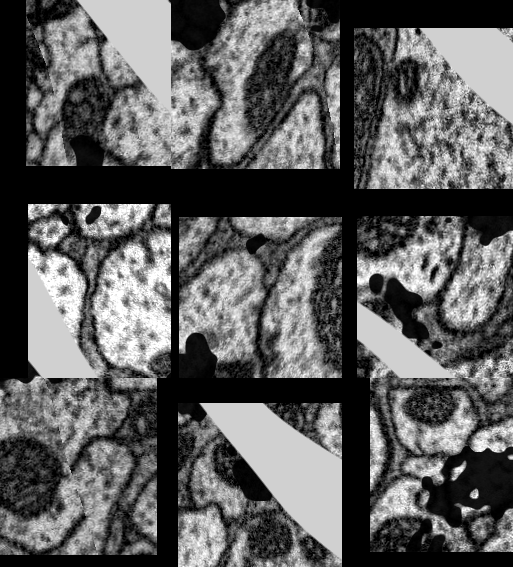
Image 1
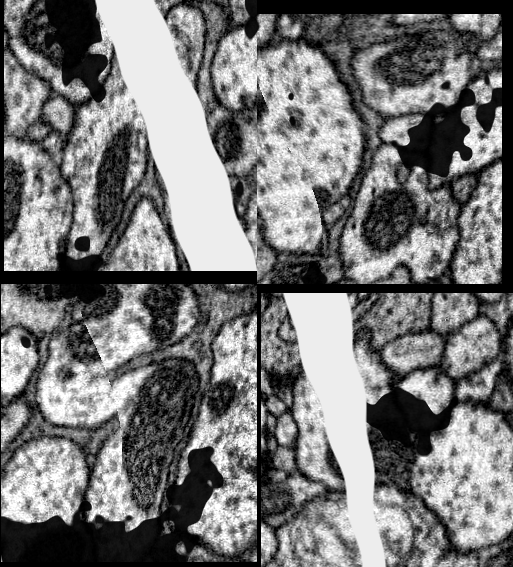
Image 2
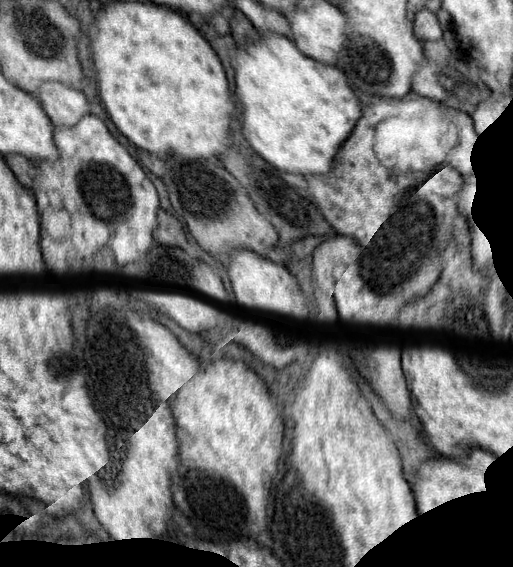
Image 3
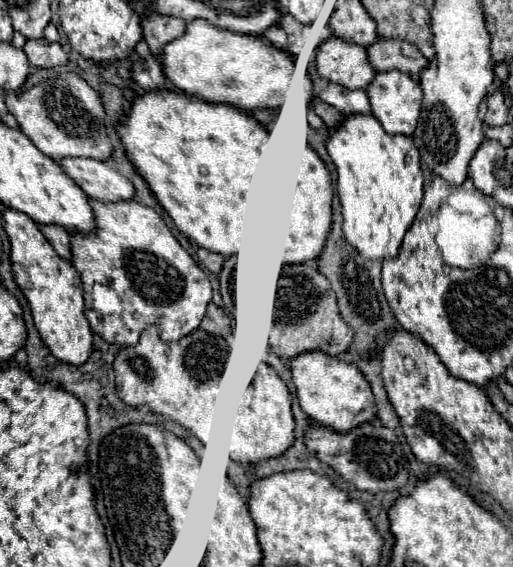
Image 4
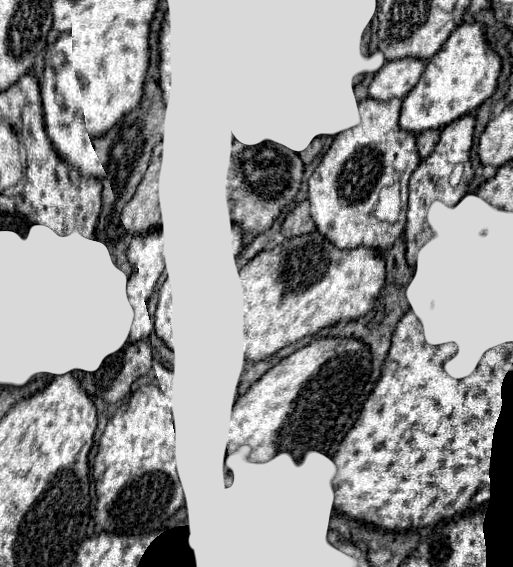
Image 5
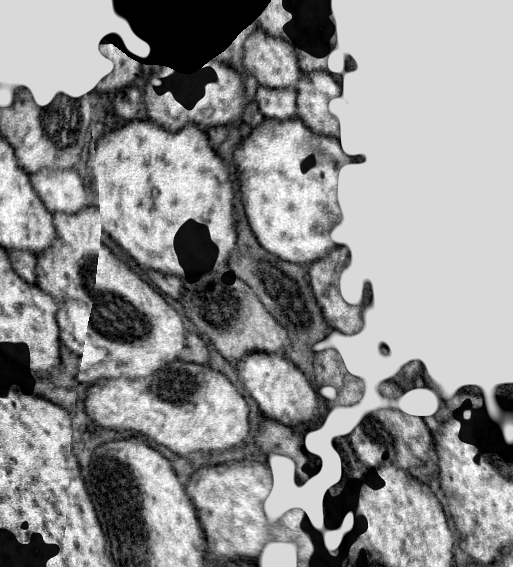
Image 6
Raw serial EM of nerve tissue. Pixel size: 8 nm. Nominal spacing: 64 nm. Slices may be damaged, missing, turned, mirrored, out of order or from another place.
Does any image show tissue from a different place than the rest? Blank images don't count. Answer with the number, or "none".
none

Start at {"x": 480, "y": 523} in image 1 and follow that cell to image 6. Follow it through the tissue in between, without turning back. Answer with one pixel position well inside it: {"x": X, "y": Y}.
{"x": 22, "y": 263}

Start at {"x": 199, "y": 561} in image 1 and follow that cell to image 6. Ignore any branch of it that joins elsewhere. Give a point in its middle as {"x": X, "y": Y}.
{"x": 279, "y": 387}

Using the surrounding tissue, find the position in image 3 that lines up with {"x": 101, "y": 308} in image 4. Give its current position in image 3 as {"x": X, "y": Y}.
{"x": 55, "y": 233}

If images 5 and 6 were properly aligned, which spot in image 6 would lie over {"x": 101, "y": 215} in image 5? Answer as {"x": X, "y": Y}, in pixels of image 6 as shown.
{"x": 314, "y": 296}

